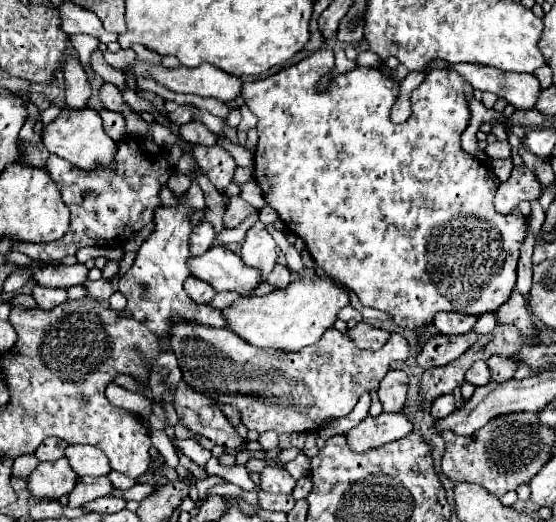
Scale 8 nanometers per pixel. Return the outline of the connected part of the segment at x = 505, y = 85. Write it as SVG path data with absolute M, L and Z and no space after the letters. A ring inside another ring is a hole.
M470 63L450 65L452 71L462 75L474 89L496 93L512 103L516 109L528 109L536 103L540 83L532 73L512 73L498 71L494 67L478 67Z

